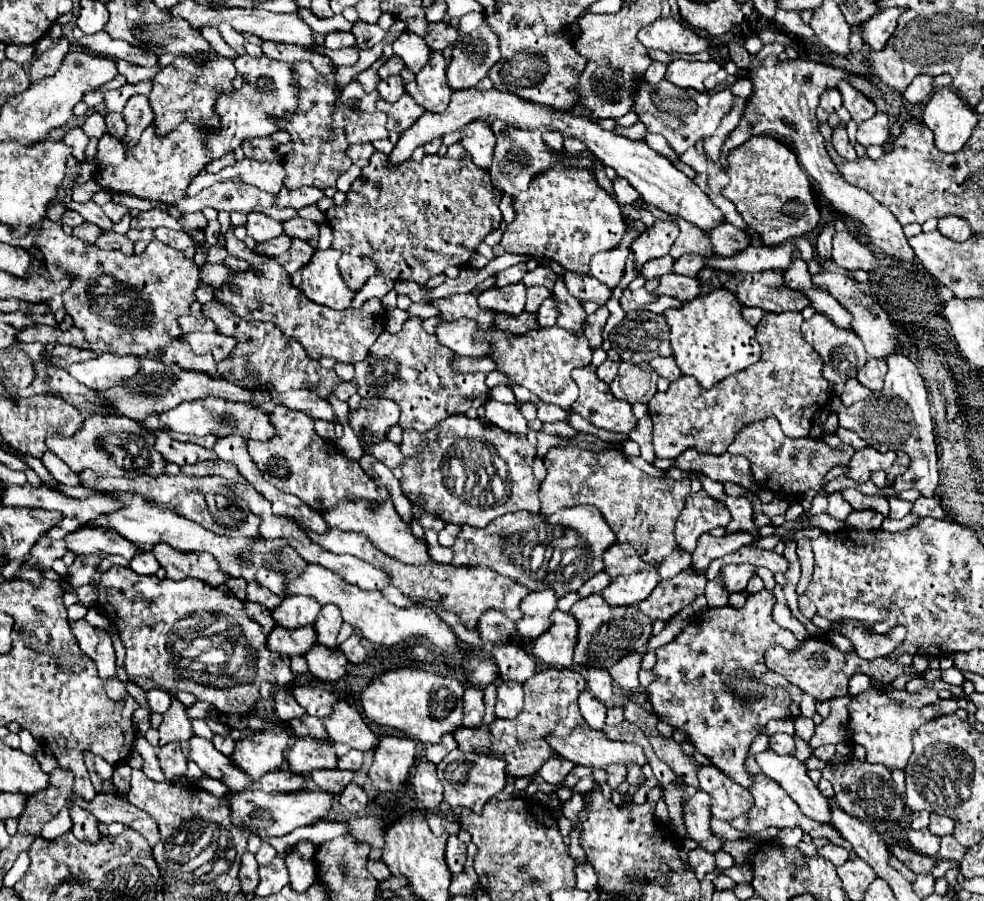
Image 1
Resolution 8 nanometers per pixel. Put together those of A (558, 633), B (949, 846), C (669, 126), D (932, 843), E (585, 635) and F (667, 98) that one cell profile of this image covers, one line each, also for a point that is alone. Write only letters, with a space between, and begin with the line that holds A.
A
B
C F
D
E

